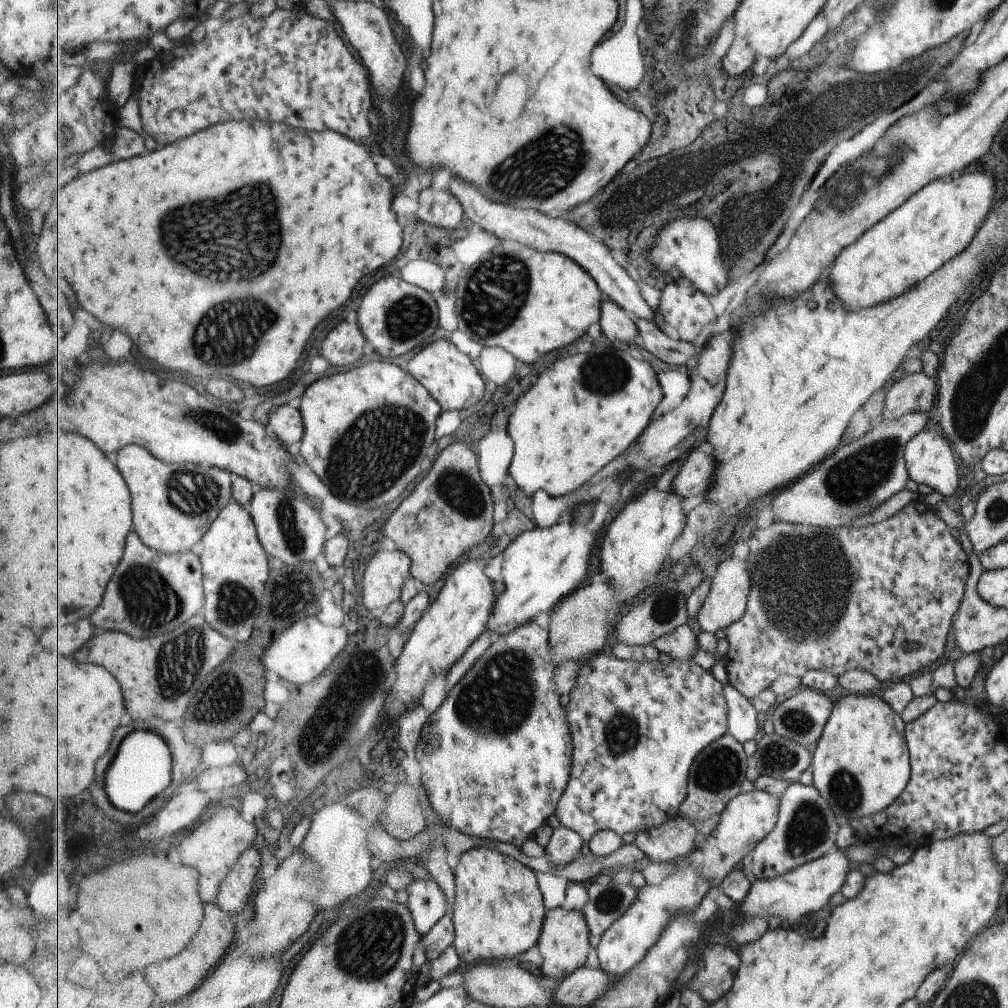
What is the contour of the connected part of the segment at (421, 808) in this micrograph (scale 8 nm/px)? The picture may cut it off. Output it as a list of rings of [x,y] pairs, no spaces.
[[[404,780],[396,787],[396,791],[387,799],[383,813],[389,822],[387,830],[402,841],[407,839],[407,828],[413,832],[421,832],[427,824],[427,811],[433,806],[424,802],[421,804],[417,788]]]

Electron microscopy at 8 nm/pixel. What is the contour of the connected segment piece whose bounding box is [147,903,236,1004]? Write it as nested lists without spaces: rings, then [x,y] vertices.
[[[206,904],[206,917],[202,928],[196,934],[190,945],[175,958],[155,963],[147,969],[147,982],[165,1004],[176,1004],[185,997],[193,994],[199,986],[203,986],[205,976],[211,972],[213,966],[219,964],[219,960],[228,952],[227,948],[235,940],[235,924],[230,913],[221,910],[216,904]]]

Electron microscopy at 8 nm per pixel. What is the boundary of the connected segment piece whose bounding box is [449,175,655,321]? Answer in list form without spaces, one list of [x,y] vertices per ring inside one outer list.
[[[456,175],[455,178],[451,178],[449,190],[463,204],[468,223],[474,223],[503,240],[513,238],[515,242],[529,244],[535,250],[566,255],[575,260],[585,271],[590,272],[606,299],[611,299],[619,304],[635,318],[654,321],[655,310],[651,310],[651,306],[641,296],[641,286],[625,272],[622,259],[615,260],[611,248],[601,242],[599,238],[594,239],[585,230],[581,230],[579,226],[562,216],[549,216],[537,210],[523,210],[491,201],[490,197],[487,198],[474,185],[465,183]]]

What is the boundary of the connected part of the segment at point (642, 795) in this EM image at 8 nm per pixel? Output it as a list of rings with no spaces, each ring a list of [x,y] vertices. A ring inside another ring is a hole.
[[[605,652],[594,657],[591,663],[584,665],[582,673],[579,674],[577,684],[570,692],[570,699],[566,704],[571,734],[574,735],[574,765],[567,786],[567,794],[562,798],[556,817],[563,826],[573,828],[586,843],[589,843],[589,840],[601,830],[613,830],[620,836],[629,832],[638,835],[641,832],[654,829],[655,826],[663,825],[671,818],[679,817],[682,805],[686,802],[689,794],[691,768],[694,766],[695,760],[707,746],[728,734],[726,688],[709,670],[699,666],[695,660],[678,660],[678,663],[679,668],[673,670],[673,666],[669,666],[669,672],[667,672],[665,668],[661,668],[658,661],[652,665],[641,666],[637,662],[619,659],[614,654]]]

